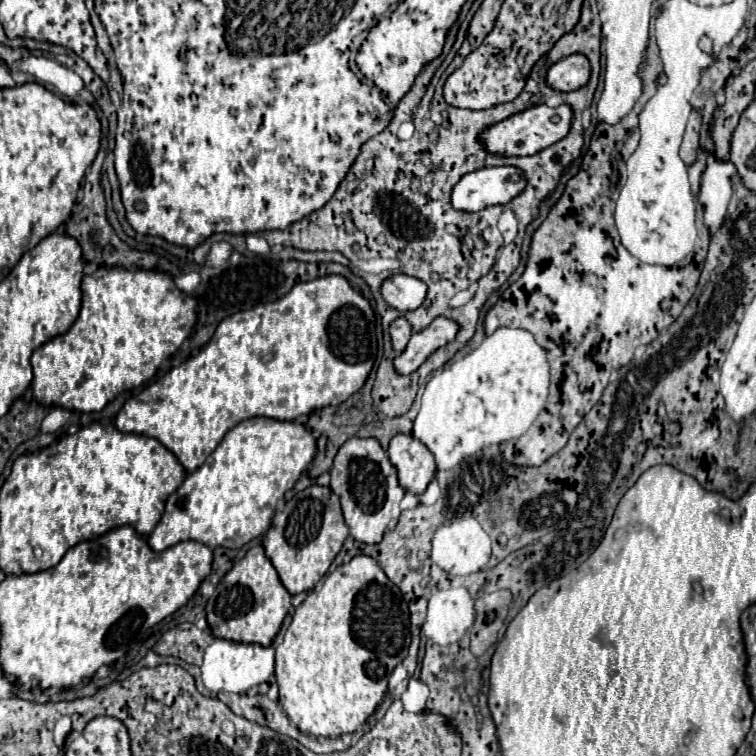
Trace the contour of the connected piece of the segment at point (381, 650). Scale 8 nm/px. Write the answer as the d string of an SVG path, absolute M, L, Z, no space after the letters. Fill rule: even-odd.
M354 557L326 575L320 587L310 591L306 601L294 611L284 641L276 645L276 681L280 687L280 705L288 719L300 731L312 735L340 737L354 733L376 711L394 667L408 655L408 625L408 603L372 557Z

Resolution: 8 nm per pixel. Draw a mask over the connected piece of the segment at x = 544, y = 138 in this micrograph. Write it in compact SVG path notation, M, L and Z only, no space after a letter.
M562 103L560 107L548 107L548 105L536 105L532 109L526 109L524 113L516 113L508 117L508 121L500 121L492 127L488 127L480 139L484 141L486 149L496 155L534 155L540 149L550 147L552 143L564 139L572 125L572 107Z

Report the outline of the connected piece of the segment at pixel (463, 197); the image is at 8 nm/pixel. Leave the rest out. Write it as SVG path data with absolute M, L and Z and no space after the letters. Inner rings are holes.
M484 167L464 175L452 191L452 207L480 211L490 205L506 205L526 189L526 177L518 167Z

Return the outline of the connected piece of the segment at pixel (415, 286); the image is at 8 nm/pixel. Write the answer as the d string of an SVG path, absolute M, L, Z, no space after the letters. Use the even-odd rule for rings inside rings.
M396 273L382 283L384 301L402 313L418 309L424 303L426 295L428 287L424 285L424 281L404 273Z

